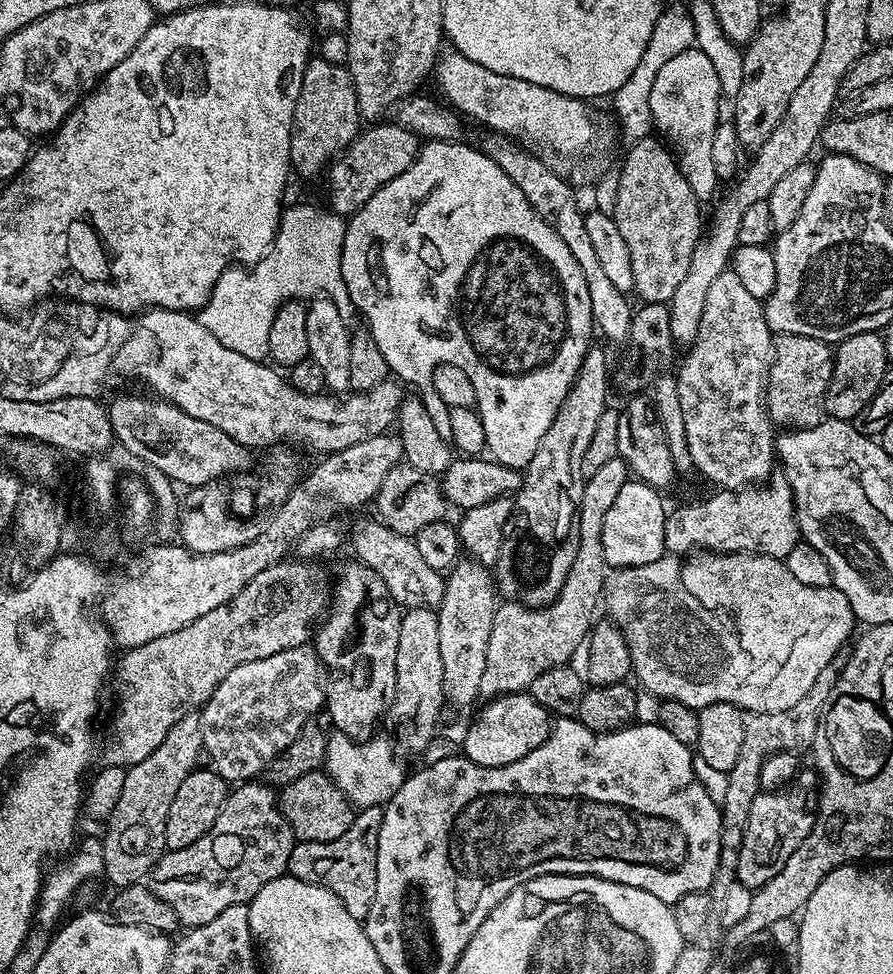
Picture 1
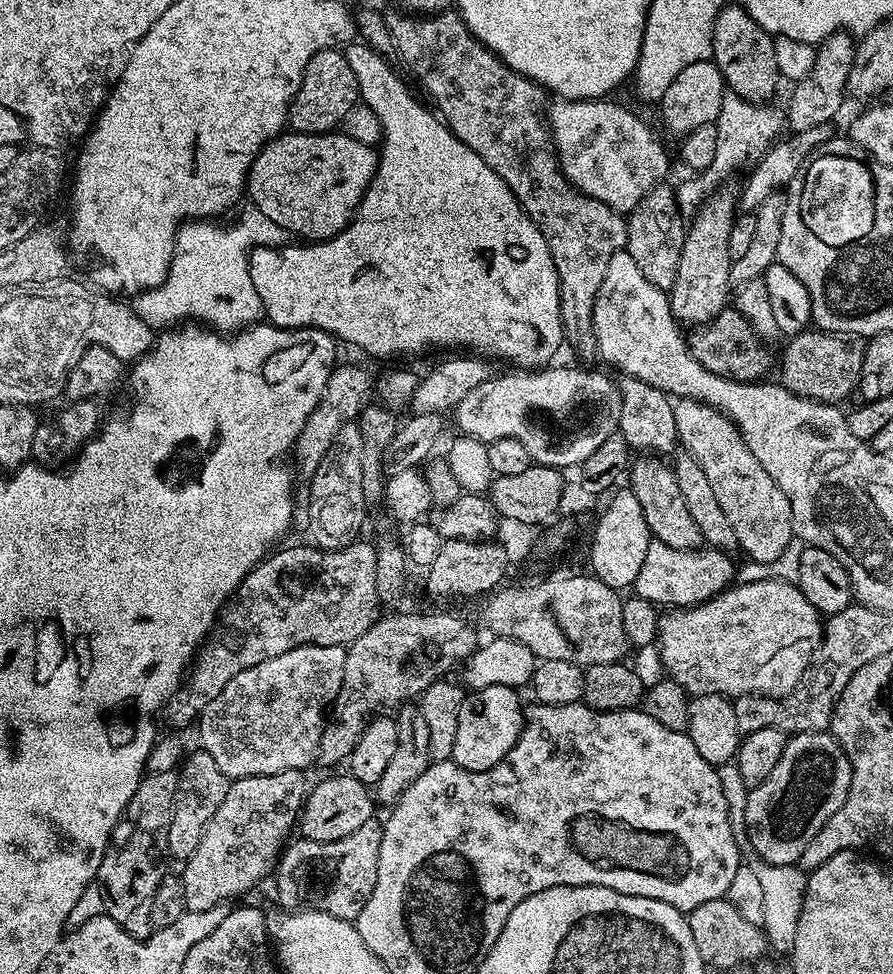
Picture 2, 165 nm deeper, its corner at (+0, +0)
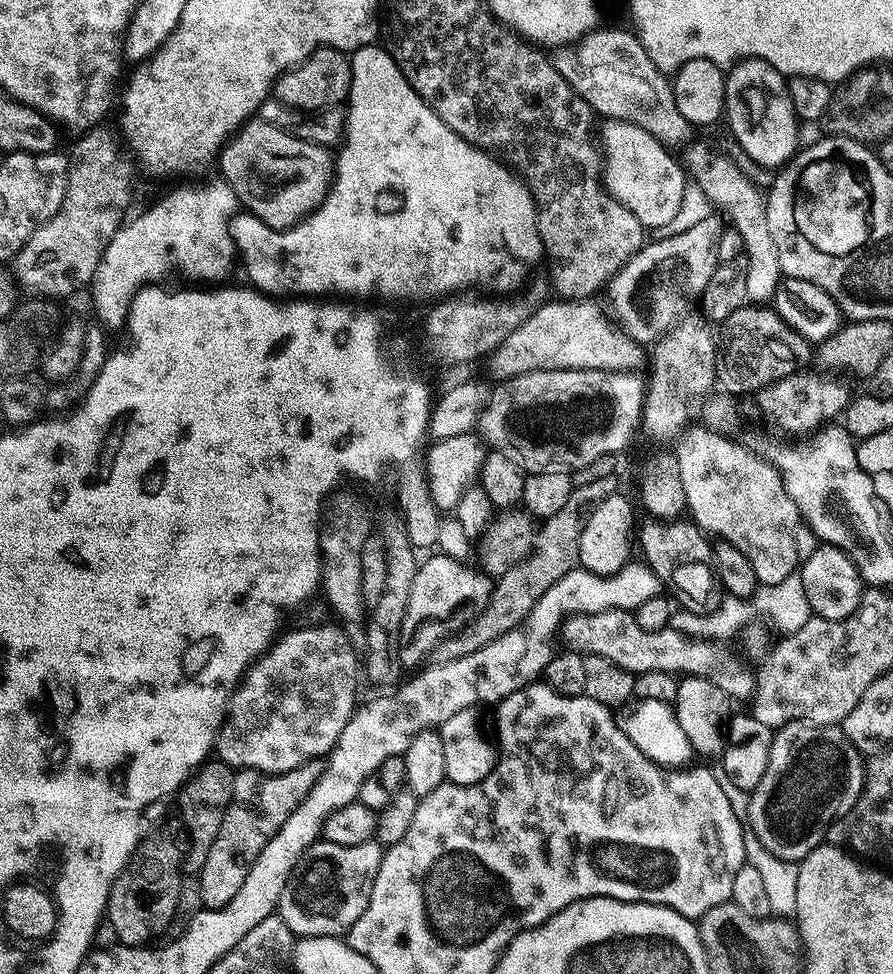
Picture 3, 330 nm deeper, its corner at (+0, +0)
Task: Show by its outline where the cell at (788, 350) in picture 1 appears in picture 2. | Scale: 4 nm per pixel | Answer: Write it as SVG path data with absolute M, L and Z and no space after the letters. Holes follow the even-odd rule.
M805 330L791 337L780 360L780 376L785 388L807 400L839 405L857 391L862 370L865 341L834 332Z

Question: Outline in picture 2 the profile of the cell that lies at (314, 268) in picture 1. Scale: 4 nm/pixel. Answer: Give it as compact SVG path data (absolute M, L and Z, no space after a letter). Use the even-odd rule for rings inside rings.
M255 206L247 207L239 209L240 217L237 218L236 224L230 225L229 228L223 228L220 222L213 222L208 218L189 220L181 224L176 231L176 253L172 255L168 277L157 288L142 292L135 297L136 315L142 317L143 320L155 322L157 325L158 323L168 324L164 326L193 320L221 334L242 332L257 323L264 316L264 307L258 298L258 290L254 290L254 278L250 278L249 255L254 246L279 248L287 245L290 233L282 226L278 226L278 222L270 222L270 218L262 214L262 210L258 210Z

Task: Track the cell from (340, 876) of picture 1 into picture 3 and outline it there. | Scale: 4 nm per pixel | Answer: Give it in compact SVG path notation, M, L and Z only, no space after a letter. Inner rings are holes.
M323 838L311 844L302 854L298 866L282 890L278 914L292 931L293 937L334 936L343 937L348 929L362 918L362 910L370 902L370 890L374 890L374 878L378 878L380 863L384 857L375 839L358 846L338 846Z

